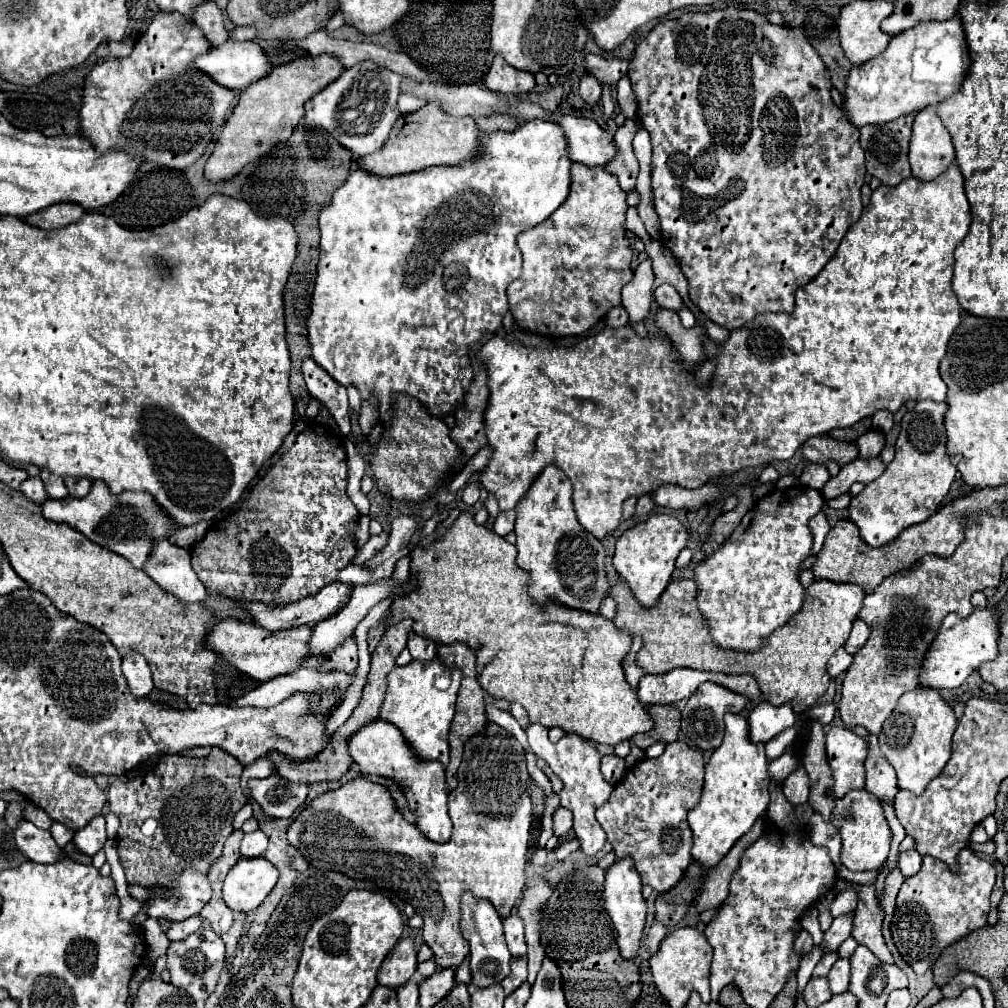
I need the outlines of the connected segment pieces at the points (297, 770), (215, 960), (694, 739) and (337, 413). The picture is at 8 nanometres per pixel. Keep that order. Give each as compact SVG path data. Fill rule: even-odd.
M371 715L373 719L349 719L343 727L337 729L335 739L319 753L317 761L313 763L301 763L295 765L293 759L283 757L279 753L271 753L271 761L277 765L277 775L295 781L295 783L319 783L319 781L339 781L349 767L353 765L353 759L347 751L347 735L353 735L359 727L365 727L367 723L373 723L379 715Z
M203 923L203 927L199 927L199 931L195 931L187 939L169 943L167 969L171 971L171 983L175 987L185 989L197 1001L199 999L205 1001L215 991L223 965L225 965L225 945L209 923Z
M703 683L687 701L683 709L683 719L681 719L681 733L683 737L699 747L701 751L705 749L717 749L721 745L723 733L725 733L725 713L743 713L751 701L745 695L733 693L727 687L721 687L717 683Z
M311 357L303 361L303 377L305 385L311 393L311 397L323 401L331 415L335 417L339 431L343 437L351 431L351 419L349 419L349 403L347 403L347 391L341 387L327 371L323 371Z

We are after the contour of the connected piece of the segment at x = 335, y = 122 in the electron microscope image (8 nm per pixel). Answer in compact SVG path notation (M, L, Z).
M367 59L351 69L345 69L339 79L329 83L323 91L315 93L305 105L305 121L307 125L317 125L327 129L343 147L347 147L355 157L369 155L383 147L389 137L393 123L399 119L397 99L401 95L401 81L399 73L377 65L375 61Z

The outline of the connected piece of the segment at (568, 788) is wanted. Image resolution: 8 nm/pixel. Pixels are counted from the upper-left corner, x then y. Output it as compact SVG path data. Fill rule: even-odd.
M529 725L525 731L527 731L535 757L543 759L555 771L555 775L563 781L563 789L559 793L561 807L565 807L573 813L573 821L575 821L573 831L575 831L577 839L581 841L581 851L585 855L599 853L605 845L605 831L601 829L601 825L595 819L595 809L609 799L609 793L613 791L613 787L603 779L601 755L597 753L595 745L587 743L579 735L565 735L563 743L551 743L547 739L547 729L543 725Z

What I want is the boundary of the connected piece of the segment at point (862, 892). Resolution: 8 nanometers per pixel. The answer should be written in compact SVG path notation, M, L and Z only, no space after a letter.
M860 885L857 888L859 901L854 911L853 937L857 943L869 947L881 961L893 963L893 957L889 949L885 947L883 935L881 935L881 923L883 923L883 909L877 901L874 885Z

